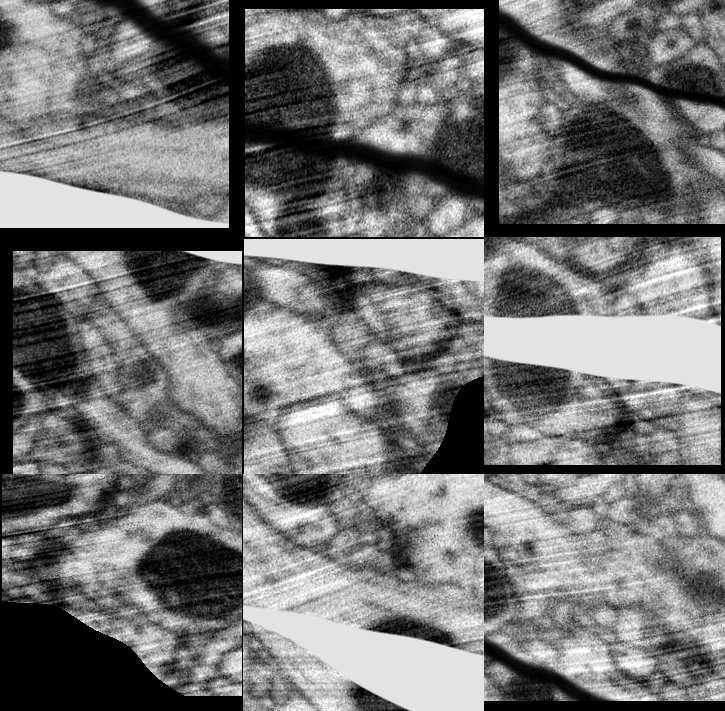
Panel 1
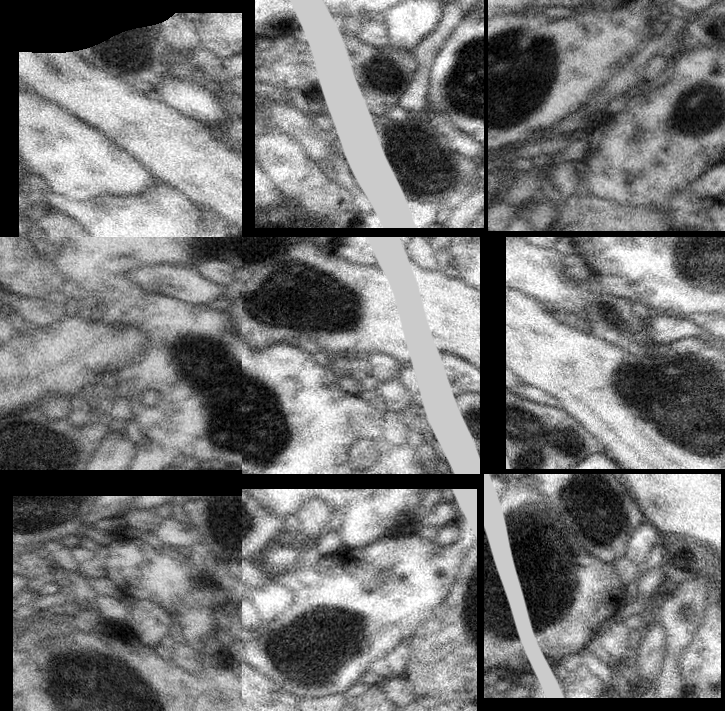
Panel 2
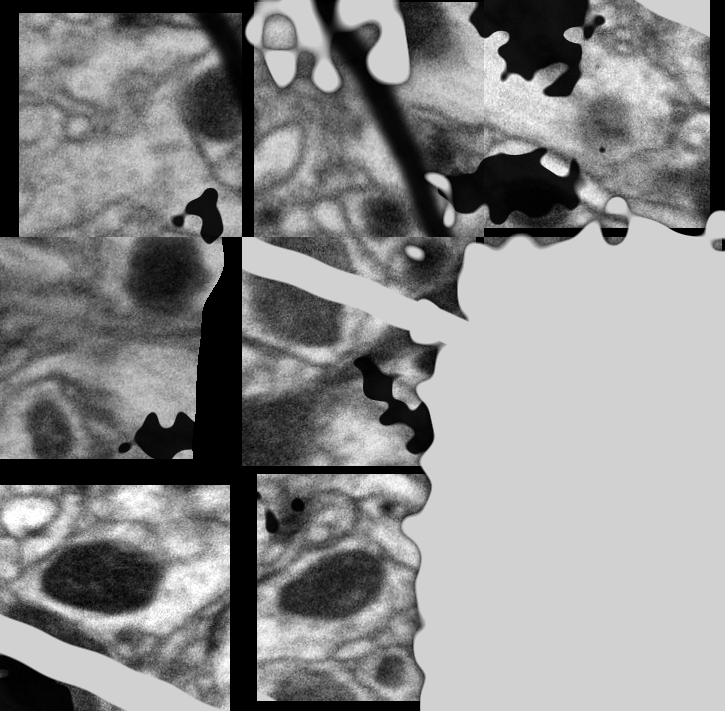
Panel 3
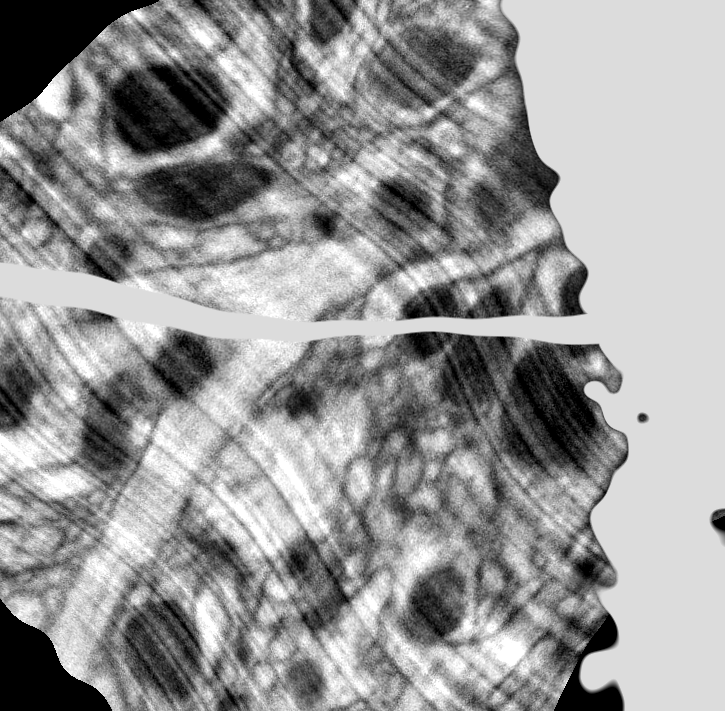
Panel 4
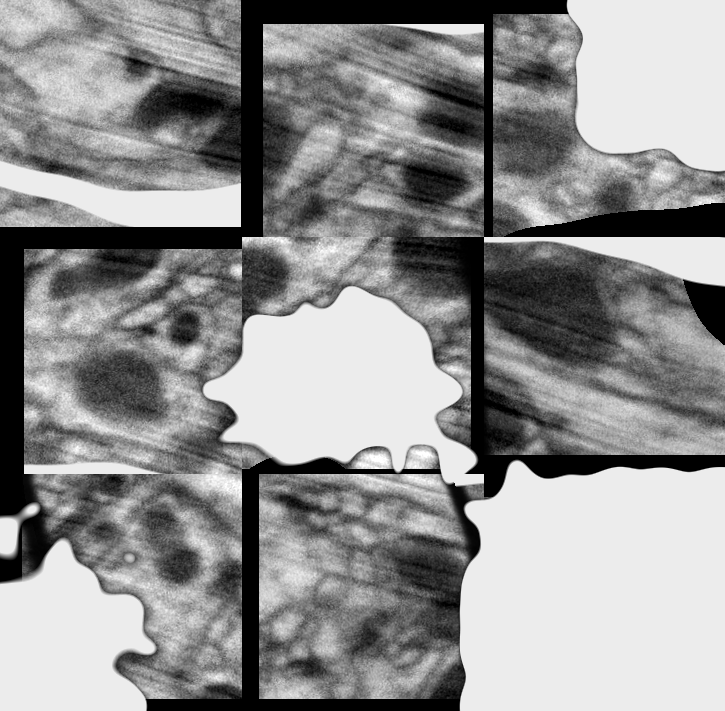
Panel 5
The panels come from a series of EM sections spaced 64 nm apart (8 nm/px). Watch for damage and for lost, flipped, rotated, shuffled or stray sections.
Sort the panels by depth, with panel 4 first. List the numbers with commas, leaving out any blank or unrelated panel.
4, 3, 1, 5, 2

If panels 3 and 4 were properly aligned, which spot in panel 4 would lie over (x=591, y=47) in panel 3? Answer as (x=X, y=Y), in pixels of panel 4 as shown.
(x=335, y=181)

